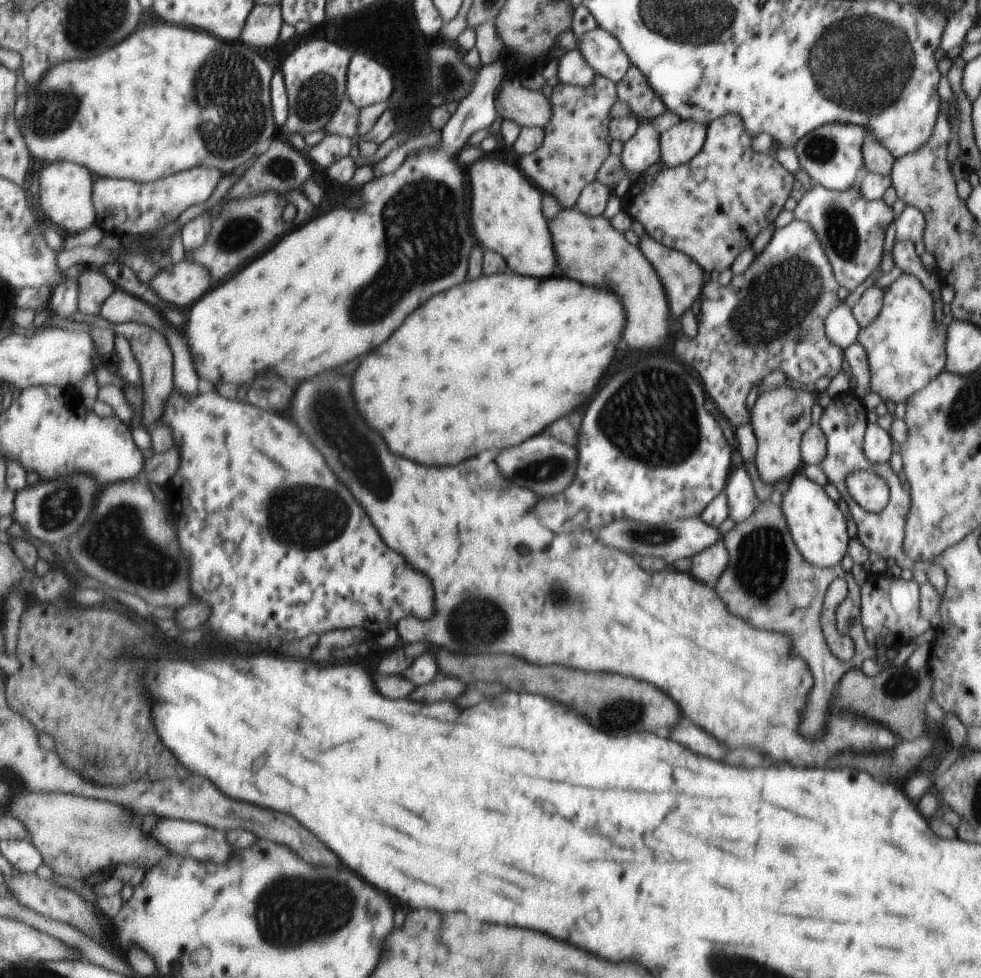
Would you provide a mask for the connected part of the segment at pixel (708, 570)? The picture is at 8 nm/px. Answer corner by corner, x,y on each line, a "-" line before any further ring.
720,540
709,548
702,550
691,560
692,568
690,568
690,572
694,574
694,578
706,582
708,586
714,586
729,564
729,555
724,542

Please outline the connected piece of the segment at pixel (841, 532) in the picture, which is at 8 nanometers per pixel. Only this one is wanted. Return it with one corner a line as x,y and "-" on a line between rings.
800,473
794,479
788,480
791,484
783,492
781,510
788,520
789,530
792,532
794,543
806,562
819,568
833,568
841,565
844,554
848,550
848,526
840,508
826,496
822,486
808,479

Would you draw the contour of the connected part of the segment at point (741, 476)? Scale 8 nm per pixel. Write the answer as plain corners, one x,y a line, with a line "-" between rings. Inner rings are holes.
740,466
735,474
729,479
726,486
727,504
729,507
729,518
738,525
744,523
752,514
755,514
761,500
754,492
754,486
744,466

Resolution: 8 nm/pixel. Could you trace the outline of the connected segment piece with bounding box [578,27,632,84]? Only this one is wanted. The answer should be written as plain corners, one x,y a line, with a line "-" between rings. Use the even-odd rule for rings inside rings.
595,27
581,35
578,44
578,50
595,74
614,84
622,80
632,66
619,41
602,28

